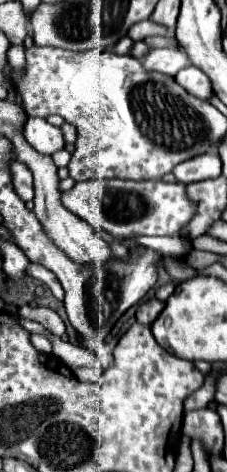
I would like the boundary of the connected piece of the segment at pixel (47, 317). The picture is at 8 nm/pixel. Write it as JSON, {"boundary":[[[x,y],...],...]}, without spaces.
{"boundary":[[[21,307],[19,313],[23,319],[31,319],[31,321],[39,321],[45,329],[49,329],[53,335],[63,335],[65,333],[65,325],[61,321],[61,317],[53,311],[53,309],[45,309],[45,307]]]}

